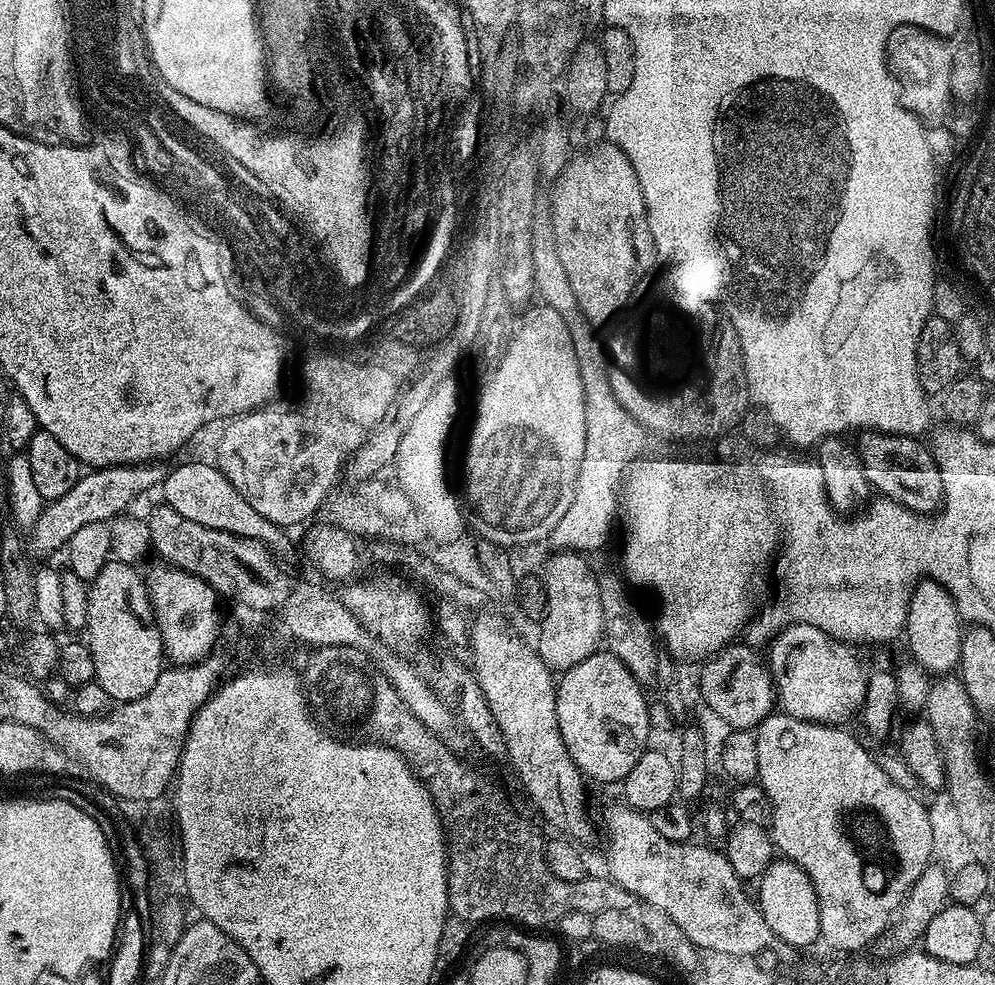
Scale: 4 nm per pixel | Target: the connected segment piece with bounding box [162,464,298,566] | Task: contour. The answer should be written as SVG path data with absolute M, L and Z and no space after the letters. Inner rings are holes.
M182 464L180 472L172 476L168 481L168 486L162 490L163 503L168 504L174 510L178 510L178 514L182 514L182 518L190 518L190 522L198 522L198 526L206 526L214 530L222 530L229 532L235 536L242 538L250 538L251 540L259 540L261 544L267 544L269 549L278 551L278 560L281 565L289 566L296 560L296 548L298 552L298 544L295 544L293 537L285 531L281 525L270 522L266 518L262 518L262 514L258 514L256 510L236 490L227 478L221 479L209 468L186 468Z

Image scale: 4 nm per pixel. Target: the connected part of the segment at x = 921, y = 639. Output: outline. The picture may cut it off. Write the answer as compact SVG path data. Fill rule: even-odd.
M925 578L912 592L912 601L908 604L908 622L906 637L911 659L928 674L948 674L960 662L960 637L962 635L962 617L956 610L956 603L950 593L936 580Z

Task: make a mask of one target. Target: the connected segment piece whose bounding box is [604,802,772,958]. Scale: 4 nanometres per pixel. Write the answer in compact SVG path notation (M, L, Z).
M619 803L604 812L604 828L608 831L609 874L607 875L612 884L621 884L634 895L642 897L648 904L653 904L655 908L665 912L682 928L683 933L690 938L690 942L704 952L714 951L724 958L755 957L757 952L766 948L766 942L772 932L770 926L766 926L766 918L759 914L753 915L753 920L744 920L744 908L748 912L755 913L758 904L755 899L748 900L747 894L744 893L745 885L740 876L734 874L723 851L715 852L712 848L699 848L696 842L683 844L670 842L662 838L658 830L654 830L651 819L645 813L629 808L627 803Z

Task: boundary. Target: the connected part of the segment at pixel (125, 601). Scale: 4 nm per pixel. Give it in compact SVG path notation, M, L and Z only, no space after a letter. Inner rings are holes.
M109 559L88 584L86 643L94 658L95 682L112 702L137 700L150 694L150 686L158 682L166 667L160 631L141 600L147 597L148 586L145 577L141 573L139 576L134 568L120 559Z

